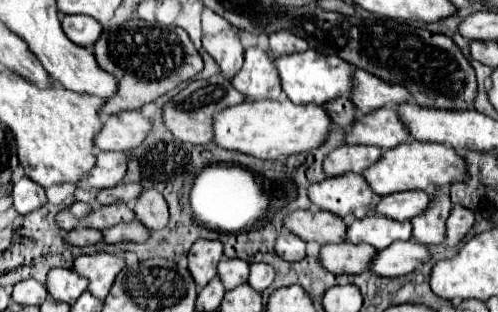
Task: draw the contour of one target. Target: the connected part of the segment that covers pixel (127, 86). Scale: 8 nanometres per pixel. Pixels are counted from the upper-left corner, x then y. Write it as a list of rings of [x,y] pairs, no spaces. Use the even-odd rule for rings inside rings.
[[[131,19],[115,29],[103,29],[103,35],[93,47],[93,55],[99,67],[117,79],[117,91],[105,101],[101,115],[139,109],[141,105],[151,103],[163,93],[193,79],[203,69],[203,59],[185,29],[175,25],[149,25],[141,19]]]

